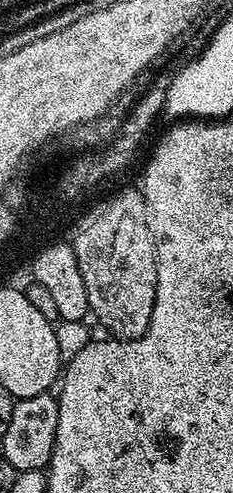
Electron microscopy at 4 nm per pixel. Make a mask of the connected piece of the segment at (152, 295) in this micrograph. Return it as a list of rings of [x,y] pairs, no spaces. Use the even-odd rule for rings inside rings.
[[[139,188],[128,193],[123,190],[113,192],[113,197],[97,203],[80,217],[76,230],[70,234],[70,244],[78,259],[78,271],[86,283],[86,299],[91,316],[97,317],[113,338],[133,341],[143,335],[150,327],[150,315],[156,302],[156,241],[152,238],[150,223],[146,223],[146,203]]]

